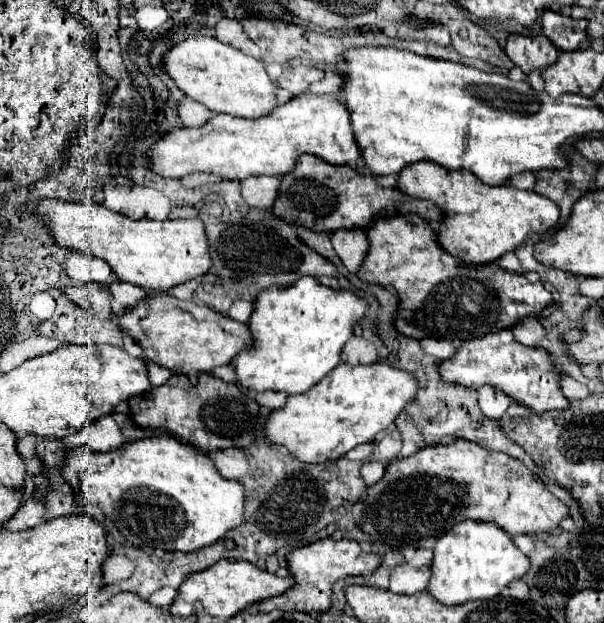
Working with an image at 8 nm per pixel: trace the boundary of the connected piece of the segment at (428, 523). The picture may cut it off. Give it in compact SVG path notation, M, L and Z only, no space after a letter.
M458 439L454 441L452 445L432 445L432 447L424 447L420 449L416 455L410 455L410 457L402 457L402 459L396 459L388 465L386 469L386 475L368 489L368 495L364 497L364 505L366 505L366 513L364 513L364 521L360 521L358 525L370 533L376 541L382 541L382 543L388 543L392 547L428 547L432 549L436 545L436 541L448 533L456 523L462 523L466 519L472 519L472 521L492 521L492 523L498 523L502 529L506 529L510 535L538 535L538 533L560 533L560 523L564 519L570 517L568 513L568 507L548 491L548 487L544 485L542 479L534 477L534 473L518 459L514 457L508 457L506 453L496 453L496 451L488 451L484 447L480 447L478 443L472 443L472 441L464 441L464 439Z

